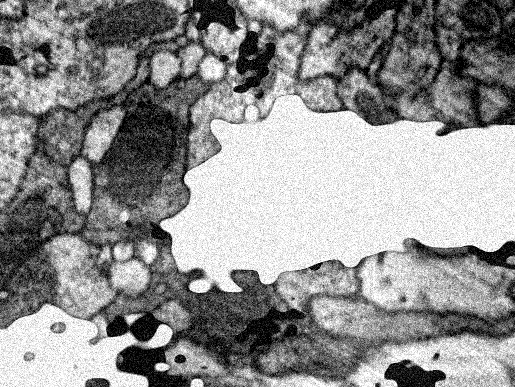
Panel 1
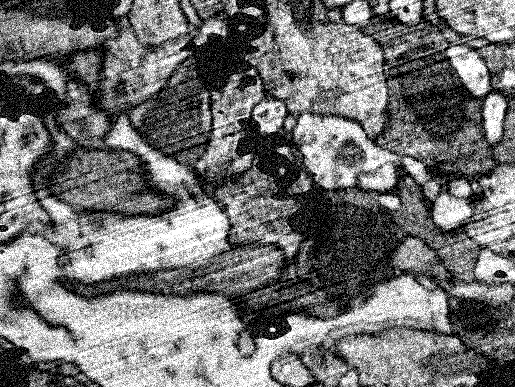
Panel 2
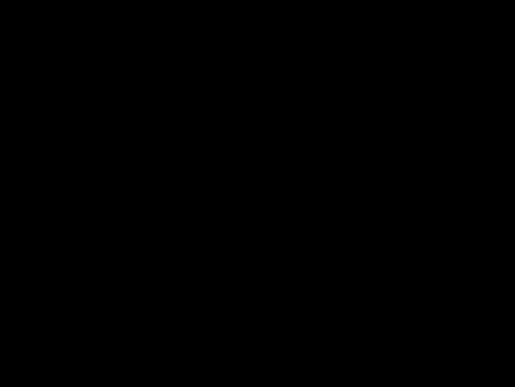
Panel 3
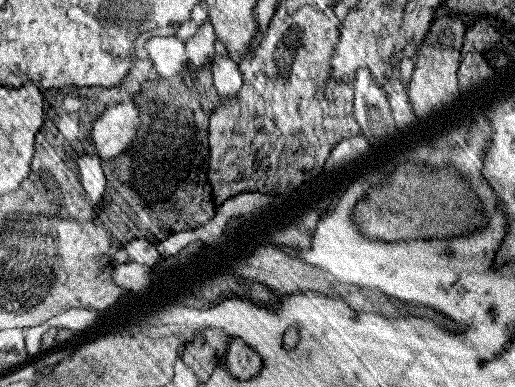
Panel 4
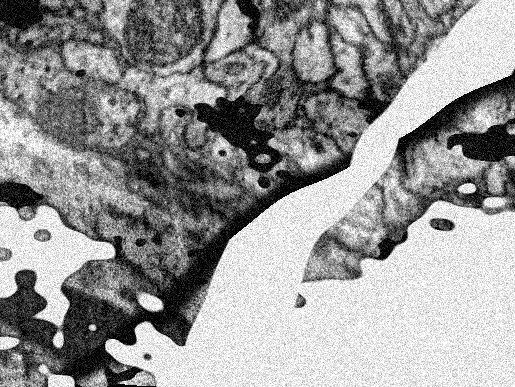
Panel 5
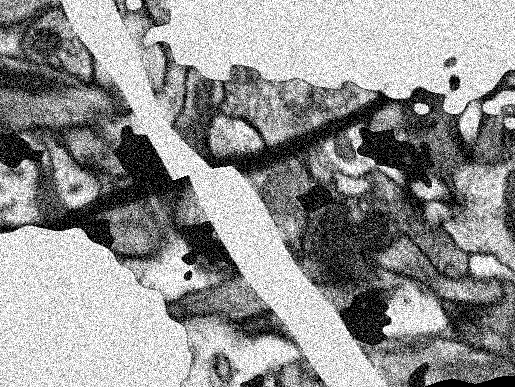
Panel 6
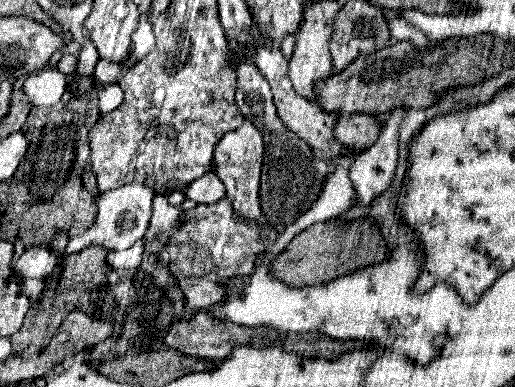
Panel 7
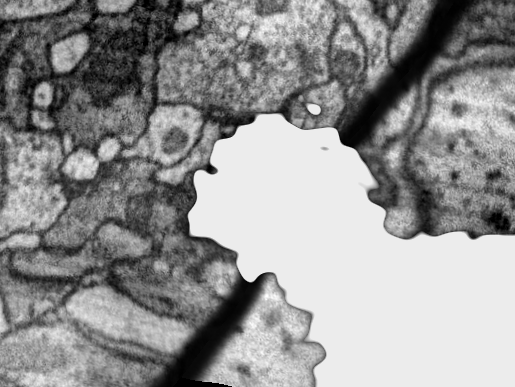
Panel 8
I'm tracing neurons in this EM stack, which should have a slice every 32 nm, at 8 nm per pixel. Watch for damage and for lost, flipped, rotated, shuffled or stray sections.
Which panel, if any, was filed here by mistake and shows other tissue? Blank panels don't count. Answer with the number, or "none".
5

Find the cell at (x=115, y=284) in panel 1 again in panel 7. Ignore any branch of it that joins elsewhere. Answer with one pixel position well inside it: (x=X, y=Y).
(x=33, y=289)

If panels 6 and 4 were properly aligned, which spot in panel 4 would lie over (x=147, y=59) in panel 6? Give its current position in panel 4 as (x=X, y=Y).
(x=431, y=89)

